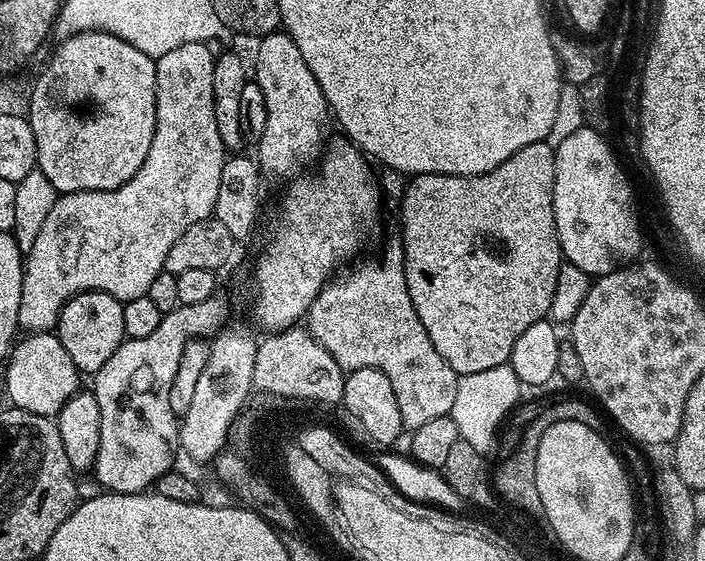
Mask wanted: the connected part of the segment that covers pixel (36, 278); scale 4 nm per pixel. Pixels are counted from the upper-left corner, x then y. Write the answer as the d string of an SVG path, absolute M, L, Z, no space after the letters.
M186 42L186 46L177 46L176 49L170 50L167 54L155 57L156 61L156 129L154 130L154 142L150 146L150 154L146 154L146 162L142 162L142 166L138 170L138 174L134 174L134 178L130 178L130 182L126 182L122 186L118 186L115 190L94 190L93 192L65 192L57 195L54 206L50 209L50 214L46 216L46 222L42 224L42 228L38 233L38 238L34 238L34 246L30 246L30 250L26 254L24 261L24 277L22 278L22 302L18 306L18 325L25 333L33 332L52 332L56 327L60 311L64 309L64 303L70 298L74 298L83 292L105 292L119 300L133 300L134 298L142 298L147 296L150 286L154 283L154 278L158 278L158 274L164 271L164 263L166 262L166 254L170 254L170 246L174 246L174 242L178 242L178 238L182 238L182 234L186 230L190 230L190 226L194 226L194 222L202 222L209 219L215 213L216 203L218 202L218 181L222 178L222 166L226 159L226 149L222 142L222 134L218 134L218 122L214 118L214 52L211 52L208 44L199 44L198 42Z

